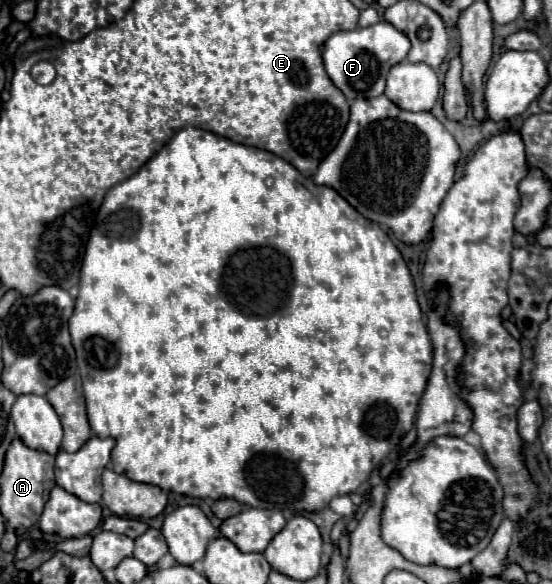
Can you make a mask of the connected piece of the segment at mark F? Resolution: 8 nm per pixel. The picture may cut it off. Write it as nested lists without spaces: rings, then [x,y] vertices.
[[[379,21],[369,27],[357,27],[353,31],[333,33],[323,47],[323,61],[327,75],[349,101],[361,97],[371,99],[383,93],[389,67],[393,67],[393,63],[401,63],[407,57],[409,49],[411,43],[403,31],[395,29],[387,21]]]

